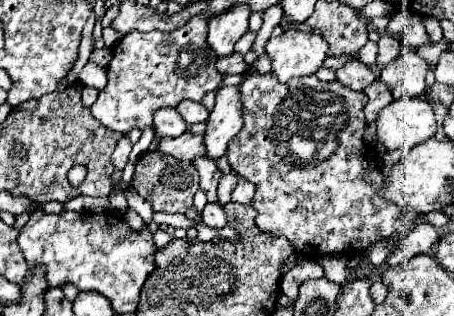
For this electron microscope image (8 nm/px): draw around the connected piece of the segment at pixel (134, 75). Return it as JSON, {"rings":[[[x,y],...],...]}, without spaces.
{"rings":[[[195,16],[191,18],[183,28],[177,28],[173,32],[131,32],[123,36],[115,46],[113,46],[113,58],[107,66],[107,86],[99,92],[97,102],[91,106],[93,118],[97,118],[103,126],[127,134],[133,128],[145,130],[147,126],[153,126],[153,116],[157,110],[167,108],[167,106],[177,106],[181,100],[189,98],[199,102],[207,92],[217,90],[223,74],[215,70],[217,56],[209,52],[209,46],[205,42],[207,38],[207,16]]]}

